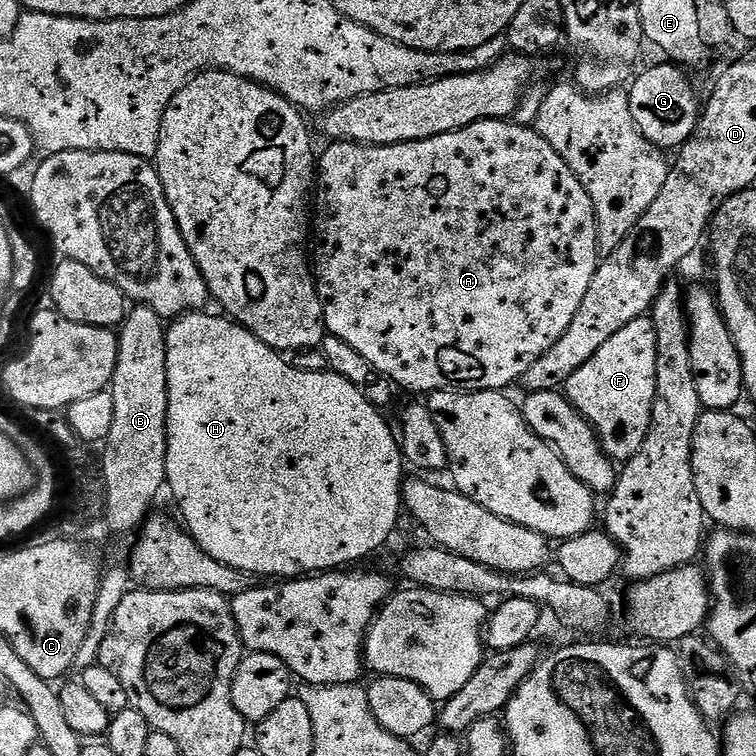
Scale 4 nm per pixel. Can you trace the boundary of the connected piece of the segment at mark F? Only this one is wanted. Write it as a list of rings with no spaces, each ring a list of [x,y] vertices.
[[[640,316],[630,326],[622,326],[609,338],[594,358],[570,374],[566,385],[568,401],[588,419],[600,437],[600,446],[614,462],[627,462],[642,450],[650,430],[656,397],[658,338],[648,316]]]

